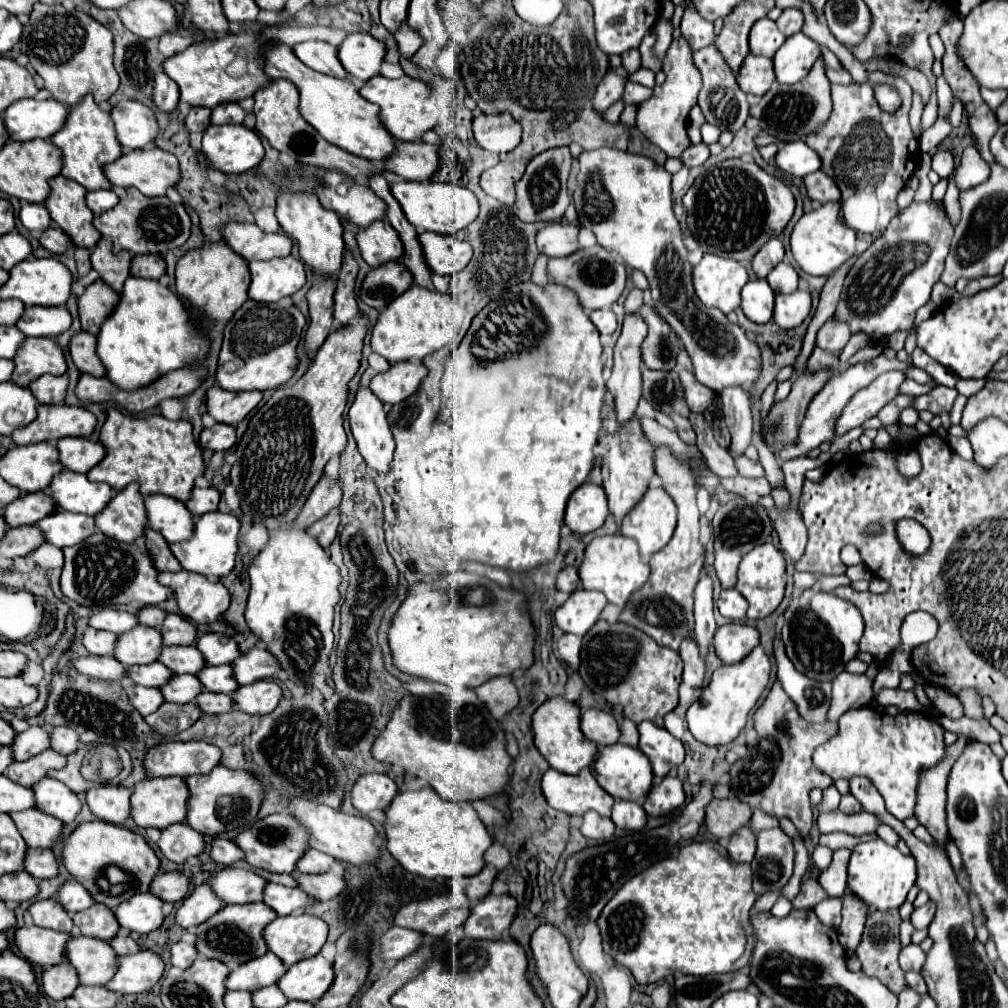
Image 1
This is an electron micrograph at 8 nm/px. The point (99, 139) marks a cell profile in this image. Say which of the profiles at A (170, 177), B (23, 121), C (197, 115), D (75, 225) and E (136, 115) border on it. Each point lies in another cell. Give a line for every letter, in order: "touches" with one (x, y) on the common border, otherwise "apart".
A: touches (103, 171)
B: touches (62, 126)
C: apart
D: touches (74, 180)
E: touches (115, 132)

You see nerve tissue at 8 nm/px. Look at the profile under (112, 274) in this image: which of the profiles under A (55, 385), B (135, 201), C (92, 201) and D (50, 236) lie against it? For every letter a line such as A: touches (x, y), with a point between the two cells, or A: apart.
A: apart
B: touches (112, 247)
C: apart
D: apart

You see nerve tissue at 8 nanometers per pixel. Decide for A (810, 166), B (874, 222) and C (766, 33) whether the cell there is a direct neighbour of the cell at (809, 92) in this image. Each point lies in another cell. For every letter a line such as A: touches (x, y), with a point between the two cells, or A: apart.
A: touches (793, 140)
B: touches (828, 114)
C: apart

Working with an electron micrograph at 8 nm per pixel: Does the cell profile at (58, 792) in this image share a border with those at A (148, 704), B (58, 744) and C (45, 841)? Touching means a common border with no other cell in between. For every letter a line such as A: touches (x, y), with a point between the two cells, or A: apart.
A: apart
B: apart
C: touches (49, 814)

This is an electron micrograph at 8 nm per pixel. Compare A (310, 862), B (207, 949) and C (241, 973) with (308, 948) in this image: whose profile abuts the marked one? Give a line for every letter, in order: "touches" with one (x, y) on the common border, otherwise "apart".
A: apart
B: touches (262, 933)
C: touches (278, 957)

